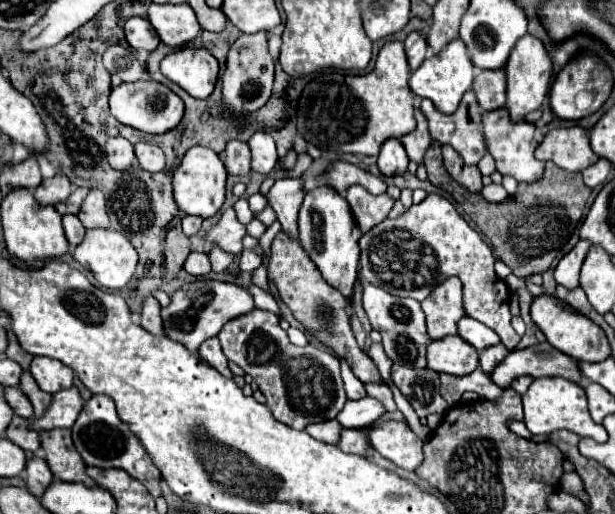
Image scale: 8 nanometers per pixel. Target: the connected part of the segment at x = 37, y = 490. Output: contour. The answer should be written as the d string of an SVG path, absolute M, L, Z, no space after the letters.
M32 456L26 462L26 488L28 488L28 492L36 498L42 498L42 494L46 492L50 482L52 482L52 472L48 470L48 464L44 462L44 458Z

